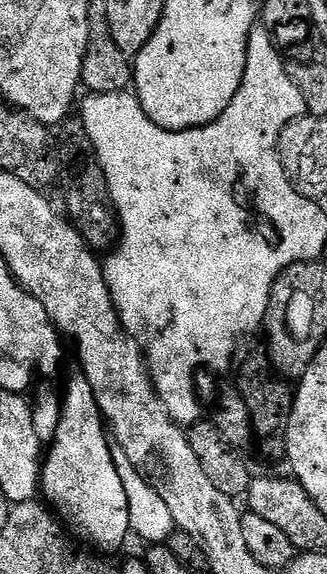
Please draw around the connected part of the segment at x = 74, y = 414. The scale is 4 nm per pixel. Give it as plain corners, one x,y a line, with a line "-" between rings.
75,371
75,374
68,379
67,386
61,389
61,400
63,406
61,407
61,421
57,423
57,435
53,435
50,446
41,461
42,496
47,496
46,504
53,510
54,516
84,546
92,545
92,547
87,547
92,550
100,549
100,551
95,550
100,554
115,553
126,543
131,533
129,495
125,495
121,475
117,475
117,463
113,463
111,454
113,445
109,440
109,430
97,407
97,395
93,395
93,387
89,387
89,379
85,379
82,371

